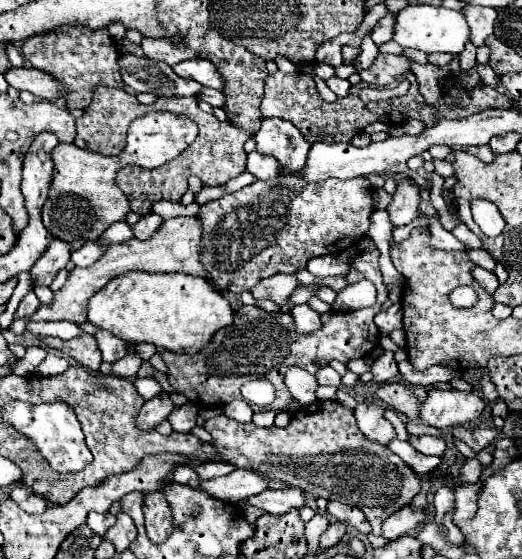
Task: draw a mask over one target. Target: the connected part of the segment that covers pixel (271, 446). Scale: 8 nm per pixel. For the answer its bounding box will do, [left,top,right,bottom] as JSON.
[205,401,421,535]

